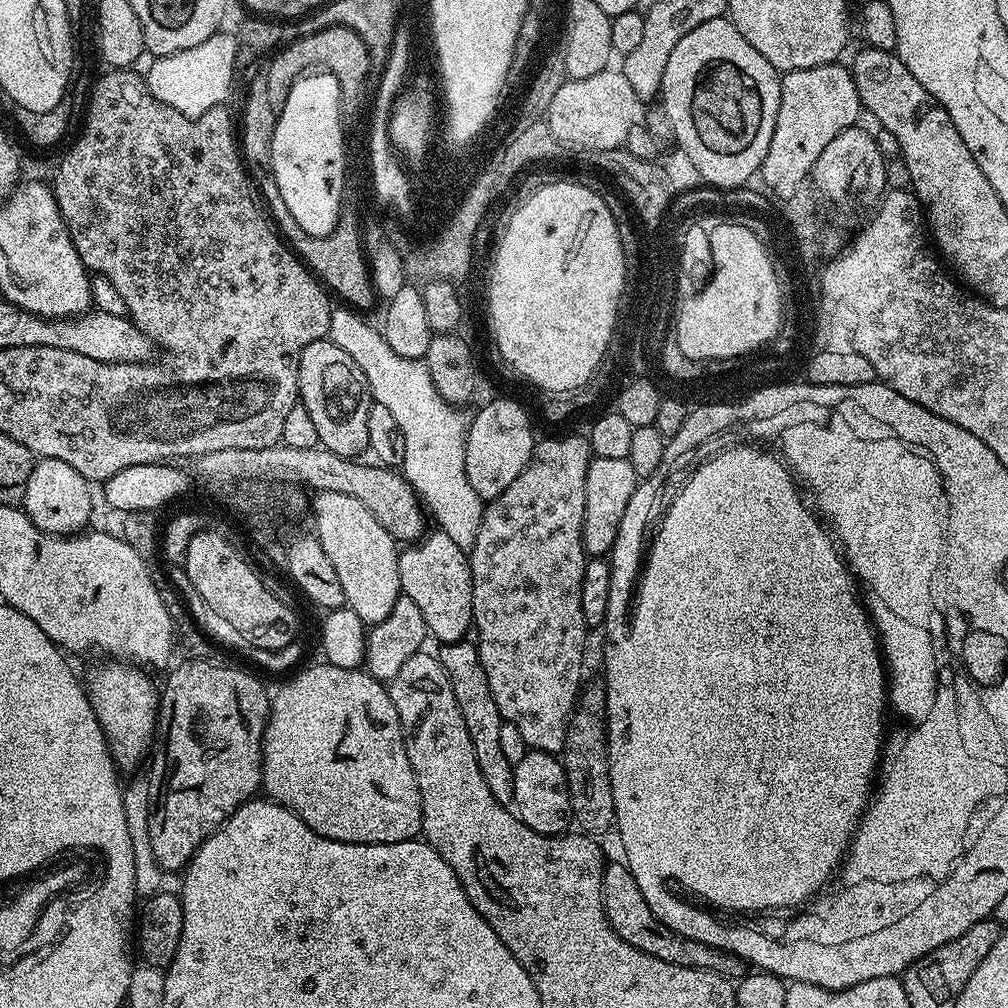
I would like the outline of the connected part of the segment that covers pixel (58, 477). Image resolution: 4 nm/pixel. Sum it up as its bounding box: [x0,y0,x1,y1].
[22,458,92,536]

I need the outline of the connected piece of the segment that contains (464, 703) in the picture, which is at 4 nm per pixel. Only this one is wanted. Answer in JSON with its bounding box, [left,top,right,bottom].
[438,638,514,805]

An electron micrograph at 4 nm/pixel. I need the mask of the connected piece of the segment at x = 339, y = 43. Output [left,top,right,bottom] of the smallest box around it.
[262,27,367,110]

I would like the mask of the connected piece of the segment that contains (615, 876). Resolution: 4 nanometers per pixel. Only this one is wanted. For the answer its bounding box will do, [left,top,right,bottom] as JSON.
[602,862,749,982]

